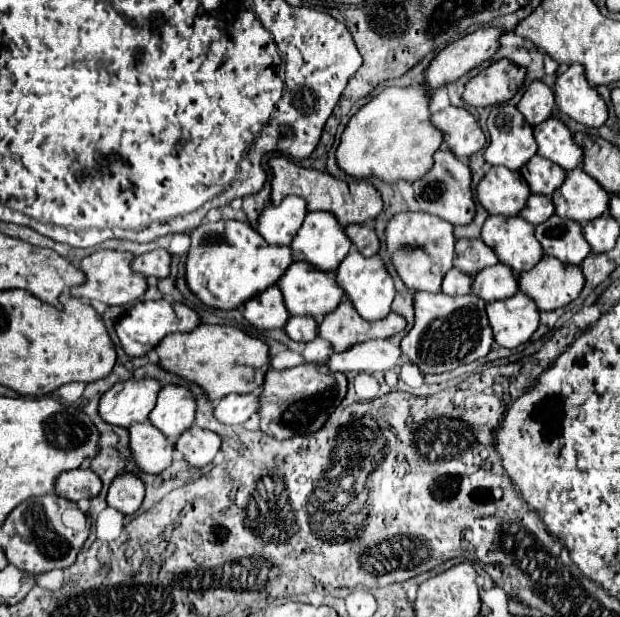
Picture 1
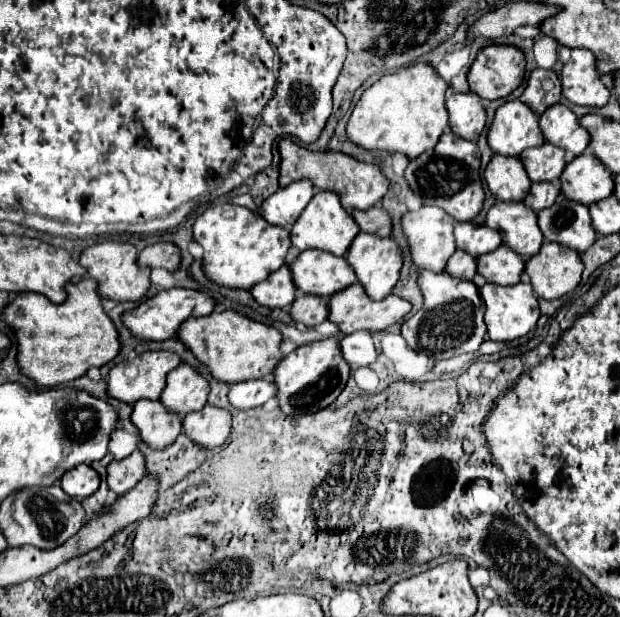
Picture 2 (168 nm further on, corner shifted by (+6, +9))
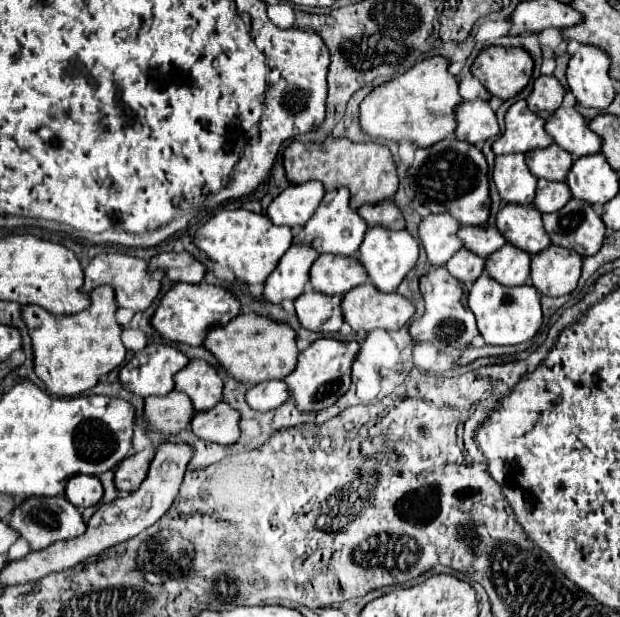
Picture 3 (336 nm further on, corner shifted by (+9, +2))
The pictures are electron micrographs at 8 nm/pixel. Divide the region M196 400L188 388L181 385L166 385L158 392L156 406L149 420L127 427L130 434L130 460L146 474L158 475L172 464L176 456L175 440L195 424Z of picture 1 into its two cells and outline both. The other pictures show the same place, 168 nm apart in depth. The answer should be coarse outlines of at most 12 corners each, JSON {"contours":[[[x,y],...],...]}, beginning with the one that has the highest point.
{"contours":[[[160,388],[149,421],[175,442],[195,424],[194,394]],[[149,420],[127,427],[130,460],[146,474],[172,464],[175,442]]]}

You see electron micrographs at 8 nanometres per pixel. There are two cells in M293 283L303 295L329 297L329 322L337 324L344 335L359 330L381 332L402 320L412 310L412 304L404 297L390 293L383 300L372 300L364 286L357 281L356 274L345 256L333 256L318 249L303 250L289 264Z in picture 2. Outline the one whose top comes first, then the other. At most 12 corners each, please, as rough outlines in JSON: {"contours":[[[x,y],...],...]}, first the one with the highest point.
{"contours":[[[301,251],[289,264],[303,295],[331,297],[357,281],[345,256]],[[356,281],[329,297],[344,335],[381,332],[412,310],[390,293],[372,300]]]}

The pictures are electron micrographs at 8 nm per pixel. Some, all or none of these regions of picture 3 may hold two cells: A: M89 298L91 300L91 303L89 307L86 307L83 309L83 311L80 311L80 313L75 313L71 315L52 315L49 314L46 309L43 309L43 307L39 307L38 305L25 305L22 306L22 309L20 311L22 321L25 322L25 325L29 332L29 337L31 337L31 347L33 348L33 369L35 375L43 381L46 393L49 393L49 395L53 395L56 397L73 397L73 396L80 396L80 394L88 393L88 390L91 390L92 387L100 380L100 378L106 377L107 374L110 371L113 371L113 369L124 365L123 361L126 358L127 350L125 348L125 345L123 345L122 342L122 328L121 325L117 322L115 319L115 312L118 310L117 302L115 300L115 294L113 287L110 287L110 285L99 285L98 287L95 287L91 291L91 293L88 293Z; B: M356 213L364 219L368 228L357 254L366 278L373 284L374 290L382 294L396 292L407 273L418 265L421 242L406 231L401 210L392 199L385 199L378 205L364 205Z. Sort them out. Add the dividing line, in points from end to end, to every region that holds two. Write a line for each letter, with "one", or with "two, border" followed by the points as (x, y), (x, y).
A: one
B: two, border (368, 228), (380, 226), (391, 230), (405, 229)

